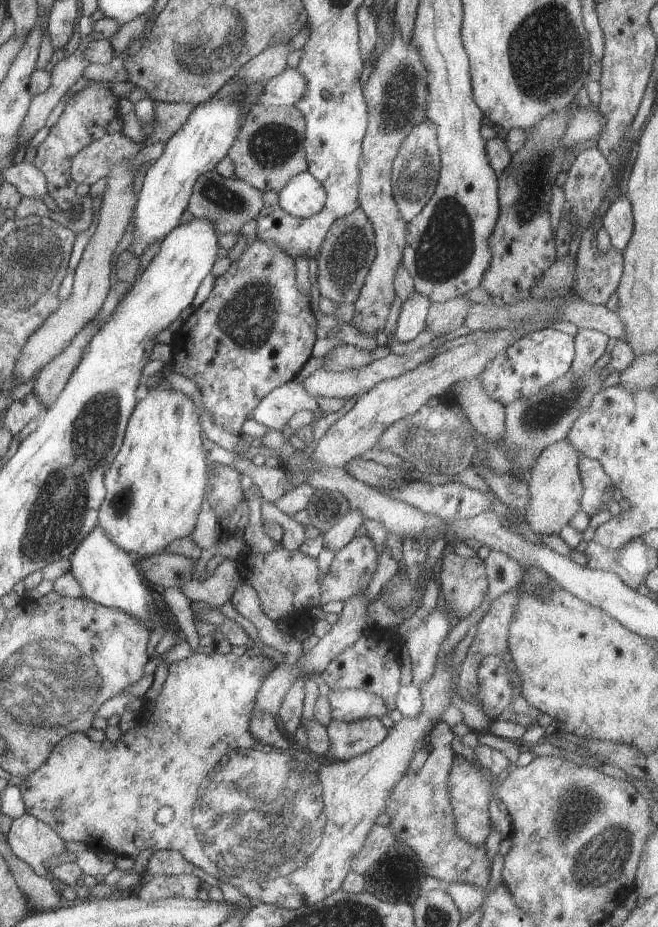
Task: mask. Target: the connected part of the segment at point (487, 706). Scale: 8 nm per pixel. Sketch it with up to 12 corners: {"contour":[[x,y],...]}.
{"contour":[[484,657],[477,700],[492,721],[513,695],[503,660]]}

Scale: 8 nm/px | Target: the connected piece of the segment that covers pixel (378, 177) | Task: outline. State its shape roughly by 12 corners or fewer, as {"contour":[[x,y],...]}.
{"contour":[[394,39],[364,86],[359,203],[376,258],[351,325],[377,337],[406,222],[393,197],[402,141],[427,118],[427,70]]}

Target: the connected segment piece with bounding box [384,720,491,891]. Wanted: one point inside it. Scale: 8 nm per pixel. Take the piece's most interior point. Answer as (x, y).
(421, 814)

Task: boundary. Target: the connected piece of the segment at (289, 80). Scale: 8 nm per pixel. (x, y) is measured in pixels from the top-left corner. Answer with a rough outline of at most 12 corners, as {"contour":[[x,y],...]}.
{"contour":[[297,68],[266,82],[254,105],[294,107],[307,82]]}

